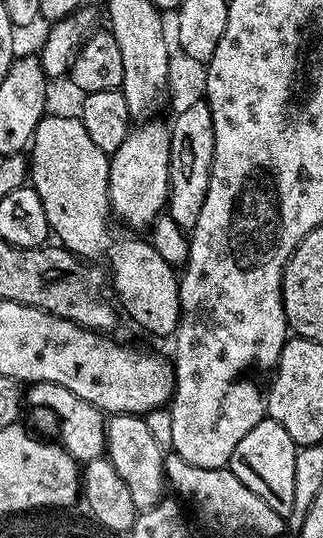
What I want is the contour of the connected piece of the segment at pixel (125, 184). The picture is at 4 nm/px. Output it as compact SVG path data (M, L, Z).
M144 119L129 128L126 139L122 139L122 147L110 155L108 194L112 211L115 220L129 230L147 230L165 212L170 191L171 138L172 130L165 122L163 125L160 119Z

